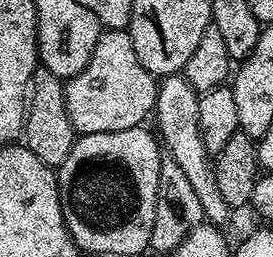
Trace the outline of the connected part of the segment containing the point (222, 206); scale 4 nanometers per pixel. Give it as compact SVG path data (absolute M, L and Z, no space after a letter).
M184 75L160 78L157 87L156 117L164 150L175 163L179 163L183 175L187 175L187 180L190 181L191 188L199 199L202 218L208 224L224 226L224 221L231 213L231 207L227 199L223 199L219 191L219 183L215 183L211 154L203 147L203 139L199 131L199 95L193 90L191 83L187 83Z

